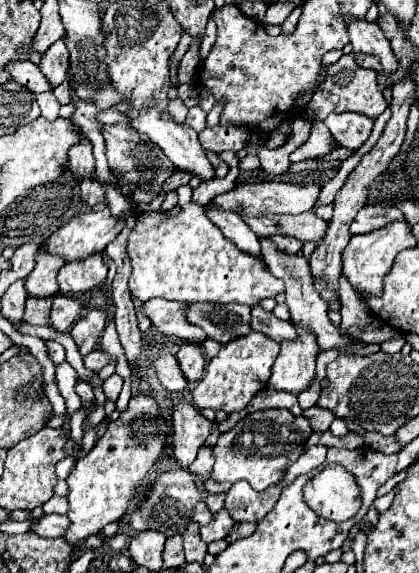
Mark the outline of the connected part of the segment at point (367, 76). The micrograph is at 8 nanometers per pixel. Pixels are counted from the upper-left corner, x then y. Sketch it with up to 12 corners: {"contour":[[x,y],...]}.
{"contour":[[353,53],[327,69],[305,113],[377,119],[387,101],[377,73]]}

